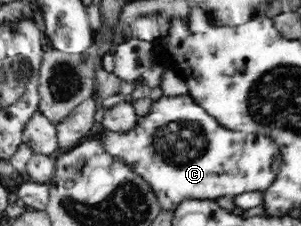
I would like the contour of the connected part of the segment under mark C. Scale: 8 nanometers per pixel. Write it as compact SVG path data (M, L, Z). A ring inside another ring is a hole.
M188 94L161 96L153 102L150 114L140 118L129 132L111 132L100 126L100 122L95 131L101 135L105 149L111 155L133 165L133 169L145 177L145 181L159 197L161 209L175 210L177 204L187 197L215 200L225 194L233 197L242 192L262 191L273 182L282 163L281 149L275 139L263 133L245 133L221 126L205 113L201 105L195 104Z

